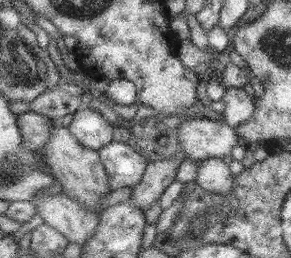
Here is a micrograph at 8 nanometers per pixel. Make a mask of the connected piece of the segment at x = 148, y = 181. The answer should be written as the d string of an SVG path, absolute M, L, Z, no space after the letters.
M179 150L170 159L150 162L142 180L133 187L130 199L134 207L140 208L144 213L160 201L164 190L175 181L176 171L184 159L185 154Z

